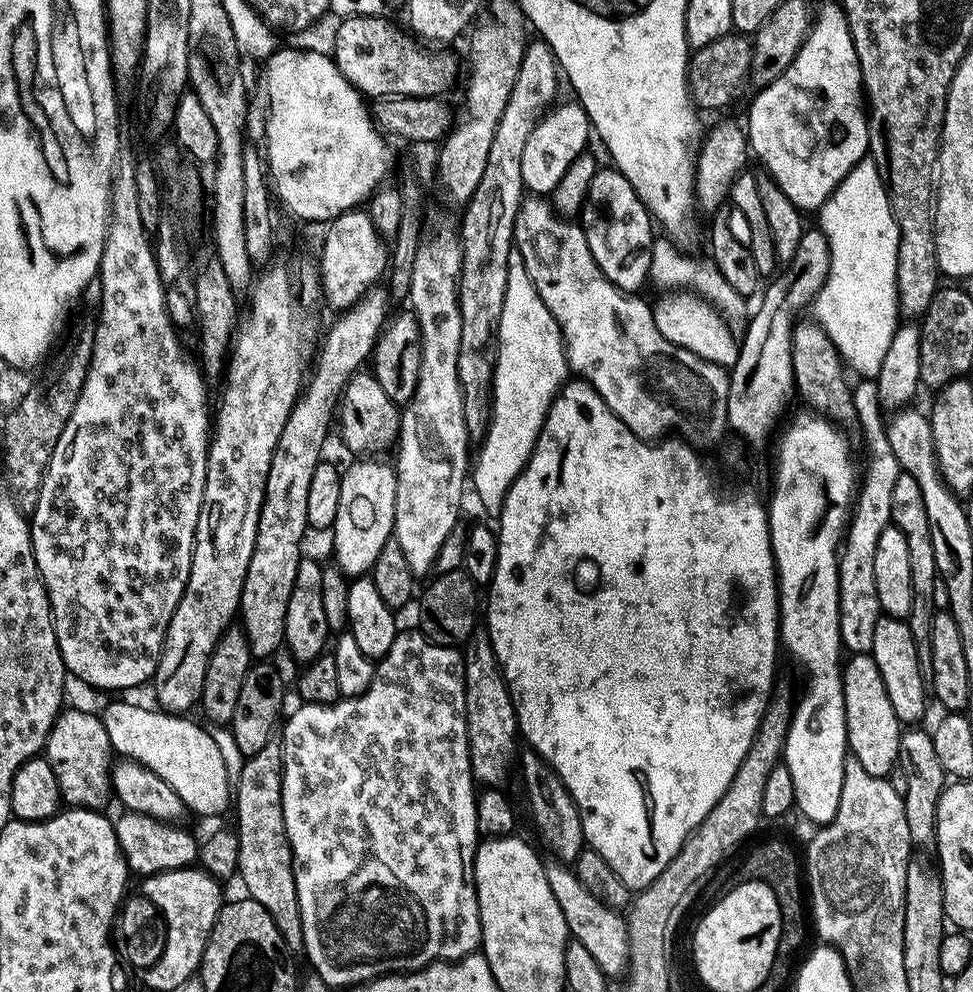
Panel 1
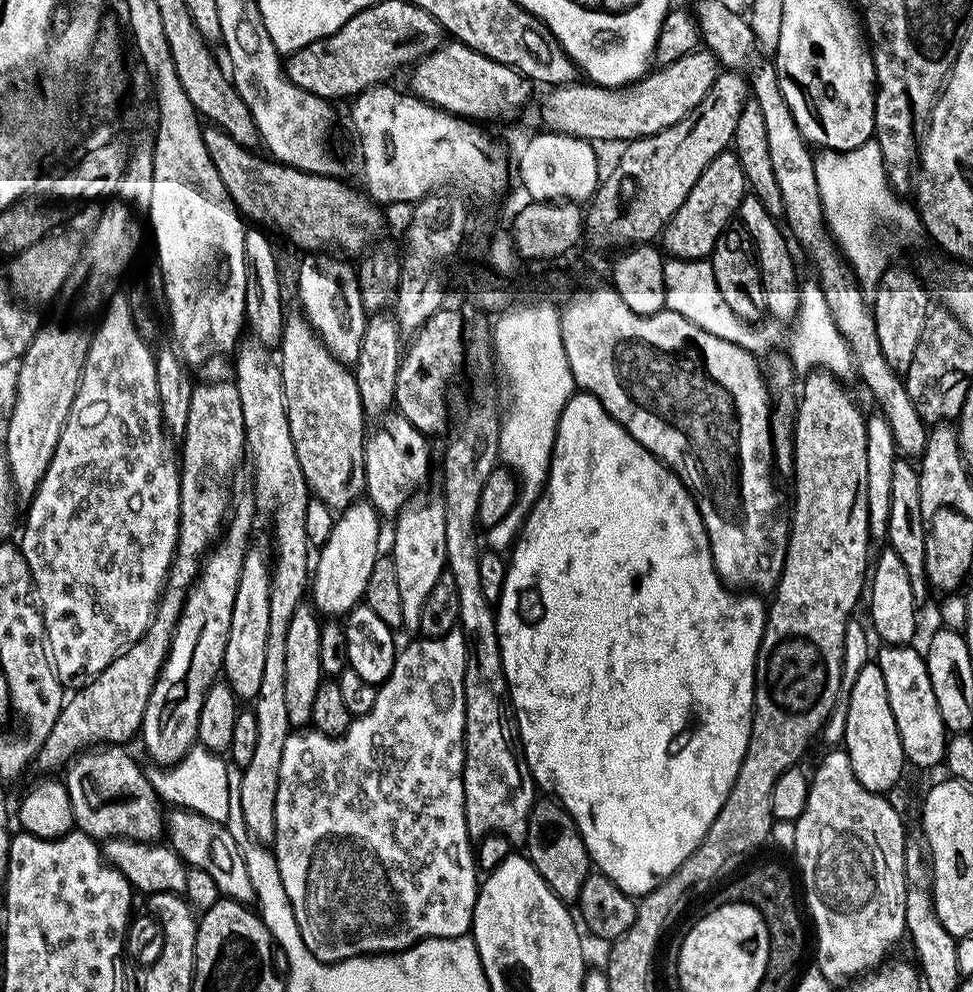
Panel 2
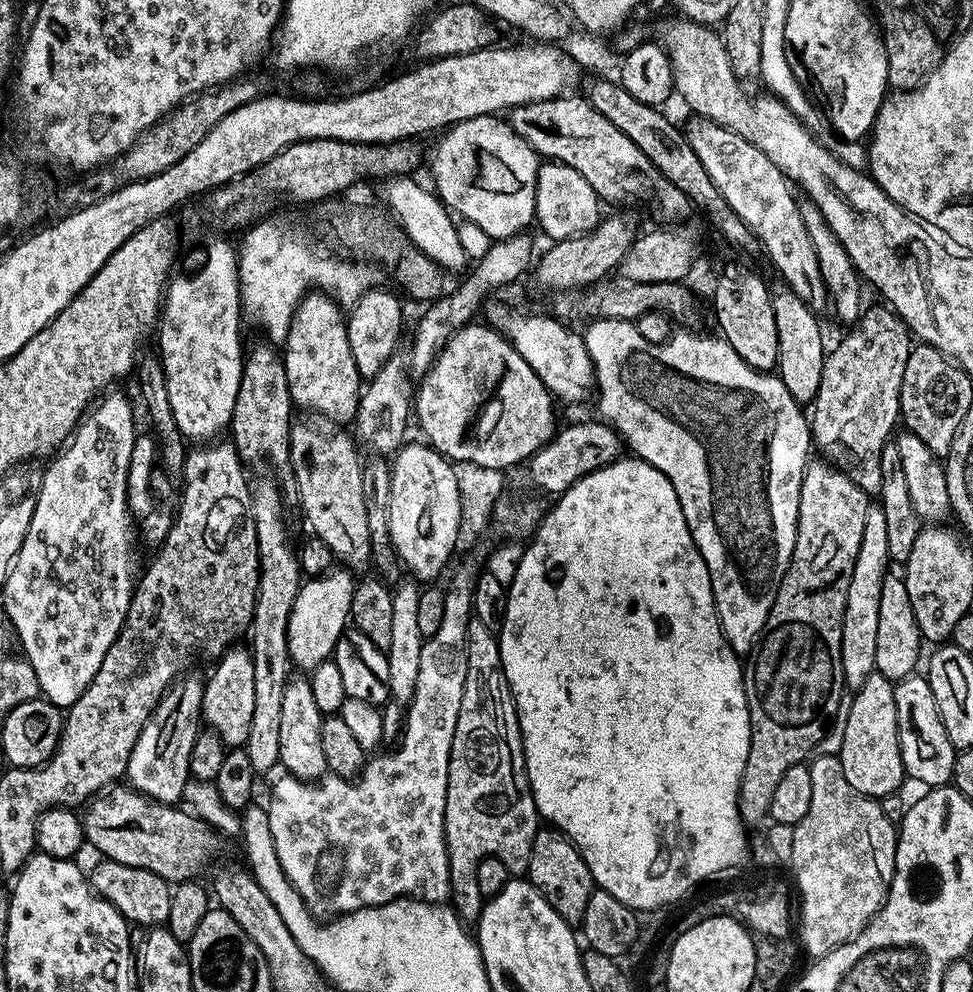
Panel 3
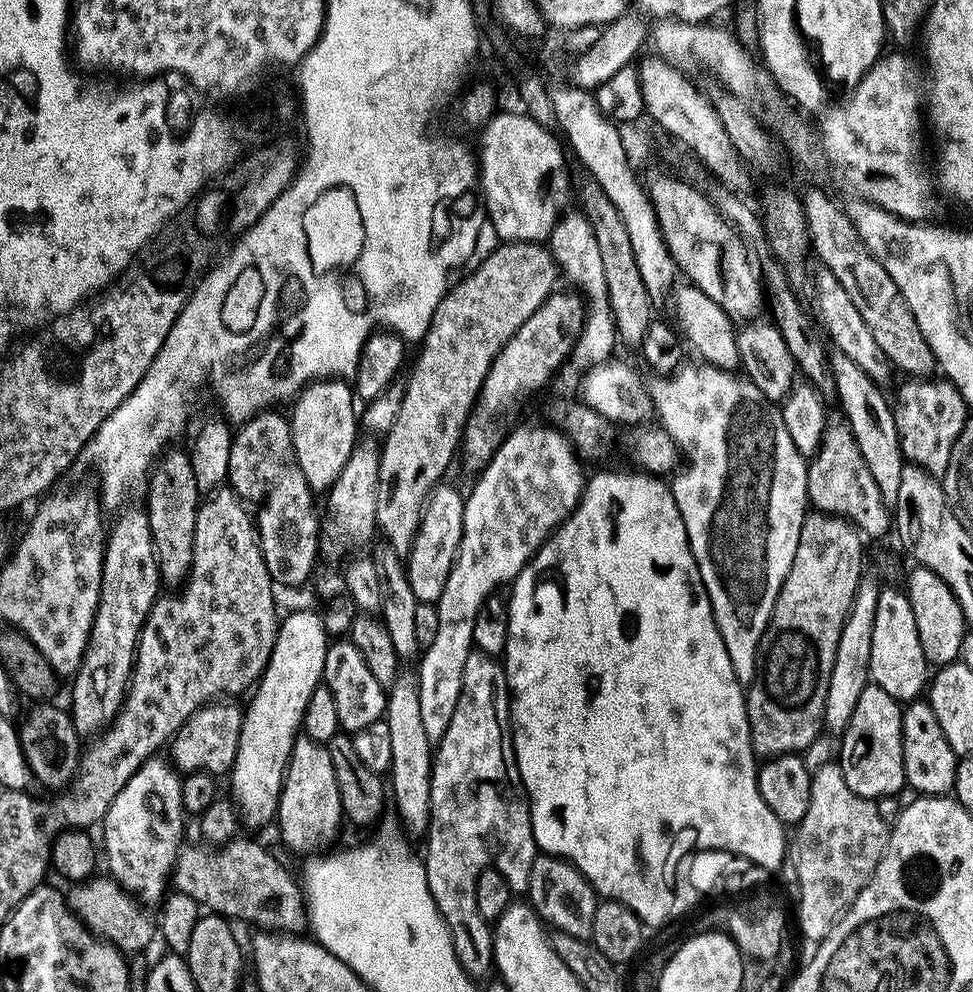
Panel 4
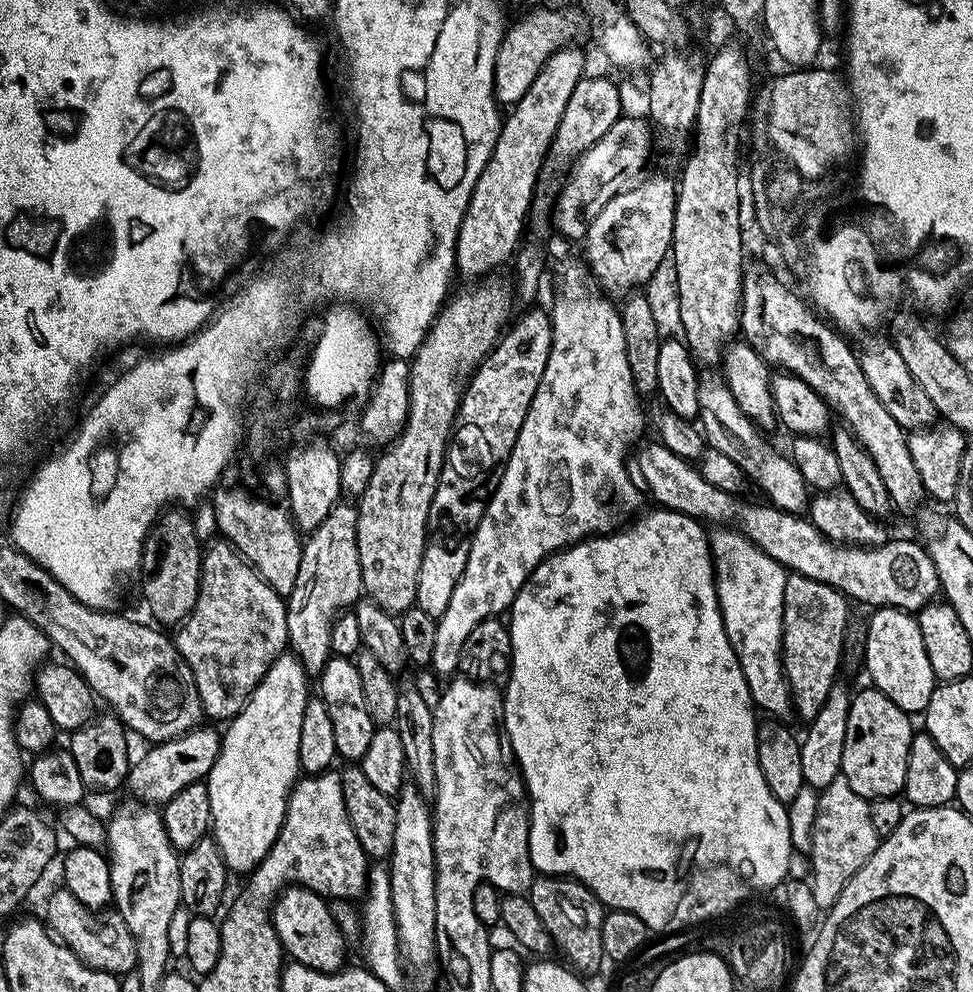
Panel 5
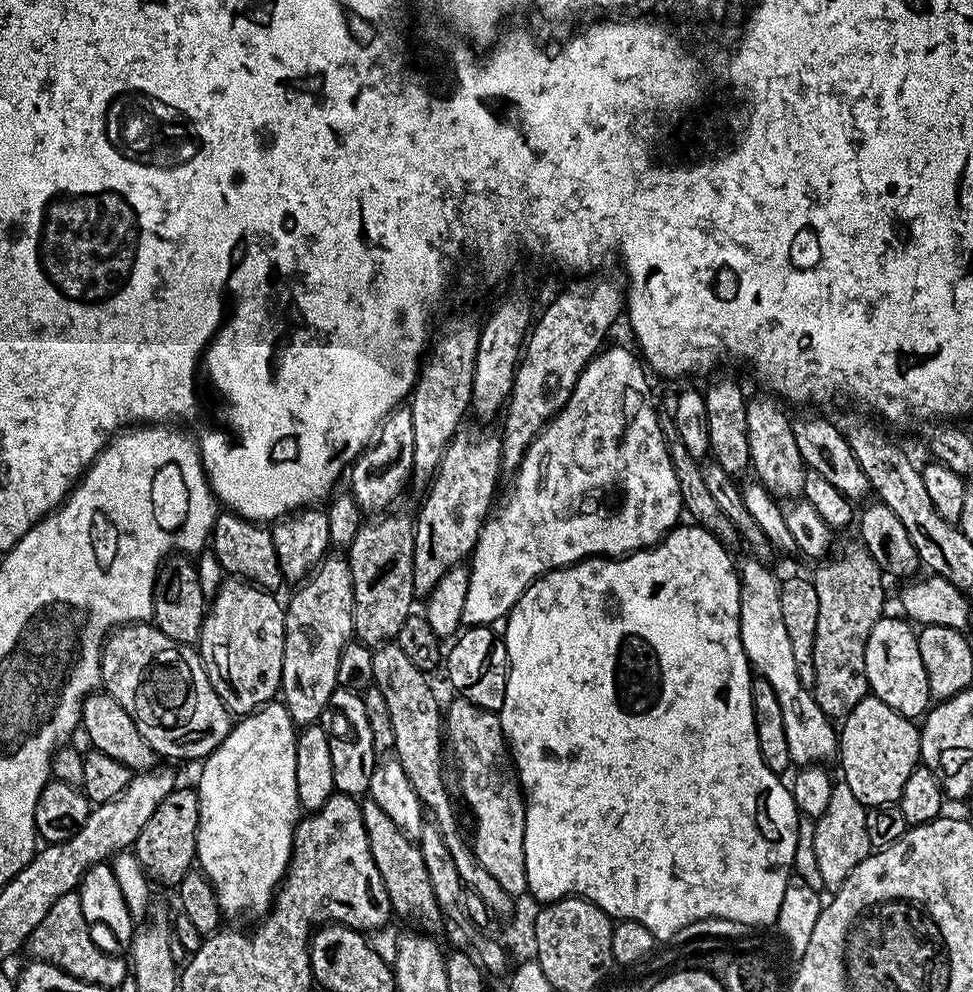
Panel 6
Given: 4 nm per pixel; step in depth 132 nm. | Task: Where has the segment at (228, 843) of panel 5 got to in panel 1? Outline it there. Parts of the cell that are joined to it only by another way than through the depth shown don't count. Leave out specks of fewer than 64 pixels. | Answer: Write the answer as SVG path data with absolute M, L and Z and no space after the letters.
M360 458L357 464L344 468L341 475L341 493L338 514L330 529L332 548L336 551L334 563L349 578L371 573L382 546L393 539L396 523L396 470L391 463L383 464L380 458Z

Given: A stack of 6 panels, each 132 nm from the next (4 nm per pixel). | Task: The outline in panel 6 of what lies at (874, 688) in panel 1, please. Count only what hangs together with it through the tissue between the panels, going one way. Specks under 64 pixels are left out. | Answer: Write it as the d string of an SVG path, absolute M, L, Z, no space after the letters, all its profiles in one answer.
M871 694L858 702L858 706L854 706L848 716L843 717L838 728L838 761L840 760L840 768L844 771L842 782L850 786L854 798L858 798L858 802L862 802L865 808L897 803L902 794L902 786L906 786L906 778L910 778L910 774L921 763L920 728L912 724L915 723L909 717L898 714L886 706L886 702Z

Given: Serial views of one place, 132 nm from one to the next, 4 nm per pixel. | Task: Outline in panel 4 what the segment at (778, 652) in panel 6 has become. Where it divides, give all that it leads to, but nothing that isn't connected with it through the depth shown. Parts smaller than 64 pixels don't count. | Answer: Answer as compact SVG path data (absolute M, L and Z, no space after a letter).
M707 362L697 363L697 368L692 364L687 364L685 363L671 374L661 375L656 378L656 381L651 381L650 391L655 415L658 418L660 416L660 420L658 420L659 427L668 432L672 441L680 447L680 455L684 463L683 467L671 477L670 487L674 494L674 502L682 514L682 522L686 526L688 545L694 554L694 562L700 571L700 580L704 583L704 589L710 598L710 606L718 630L722 634L722 642L726 642L726 654L730 654L730 666L740 680L741 685L747 686L756 677L756 655L760 649L760 639L770 622L774 602L782 590L782 582L786 578L786 574L790 574L790 566L794 562L794 554L798 550L800 531L804 525L806 509L809 507L808 491L806 490L808 465L806 457L798 454L798 446L794 446L794 442L790 439L790 433L786 430L786 422L782 422L780 408L773 401L768 400L766 394L762 394L762 390L758 390L758 386L754 386L751 380L741 378L732 370L713 368Z

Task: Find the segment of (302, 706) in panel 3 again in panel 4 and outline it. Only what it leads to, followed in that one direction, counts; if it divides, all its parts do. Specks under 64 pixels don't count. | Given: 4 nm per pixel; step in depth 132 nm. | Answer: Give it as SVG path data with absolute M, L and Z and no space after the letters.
M297 735L294 746L290 750L288 765L284 771L284 785L280 791L280 807L278 809L278 824L280 820L280 836L284 844L292 852L308 852L304 854L320 854L335 840L340 832L340 824L344 820L342 802L338 798L338 778L334 778L334 762L330 762L327 747L321 741L310 737Z

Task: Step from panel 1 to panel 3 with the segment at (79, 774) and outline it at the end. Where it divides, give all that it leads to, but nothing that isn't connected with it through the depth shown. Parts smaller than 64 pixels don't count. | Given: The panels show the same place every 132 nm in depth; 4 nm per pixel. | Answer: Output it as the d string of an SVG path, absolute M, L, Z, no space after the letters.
M117 782L100 795L93 796L83 809L84 838L89 845L93 844L101 852L99 855L103 859L122 862L122 866L138 866L142 870L150 870L150 874L158 874L158 878L175 886L199 877L200 868L206 867L212 856L219 854L222 840L221 833L206 821L191 811L183 812L182 809L184 808L180 806L159 804L157 800L143 796L135 788Z

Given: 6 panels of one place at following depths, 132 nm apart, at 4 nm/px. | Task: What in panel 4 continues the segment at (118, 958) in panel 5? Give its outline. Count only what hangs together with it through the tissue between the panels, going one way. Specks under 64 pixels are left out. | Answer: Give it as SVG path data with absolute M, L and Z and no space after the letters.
M93 875L81 880L67 889L68 909L84 923L93 936L108 941L125 954L140 954L157 939L158 928L154 920L147 916L145 909L129 893L125 892L111 875Z

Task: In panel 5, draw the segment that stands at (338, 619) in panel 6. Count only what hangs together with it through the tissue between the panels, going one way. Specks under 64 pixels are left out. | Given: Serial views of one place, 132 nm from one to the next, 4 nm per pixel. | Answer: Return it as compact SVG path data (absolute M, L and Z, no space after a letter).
M347 503L335 504L330 514L326 514L322 526L307 533L302 544L302 566L298 566L298 579L294 581L294 590L286 597L288 648L312 678L319 677L333 655L333 620L341 610L351 609L364 591L362 566L358 562L357 509Z

